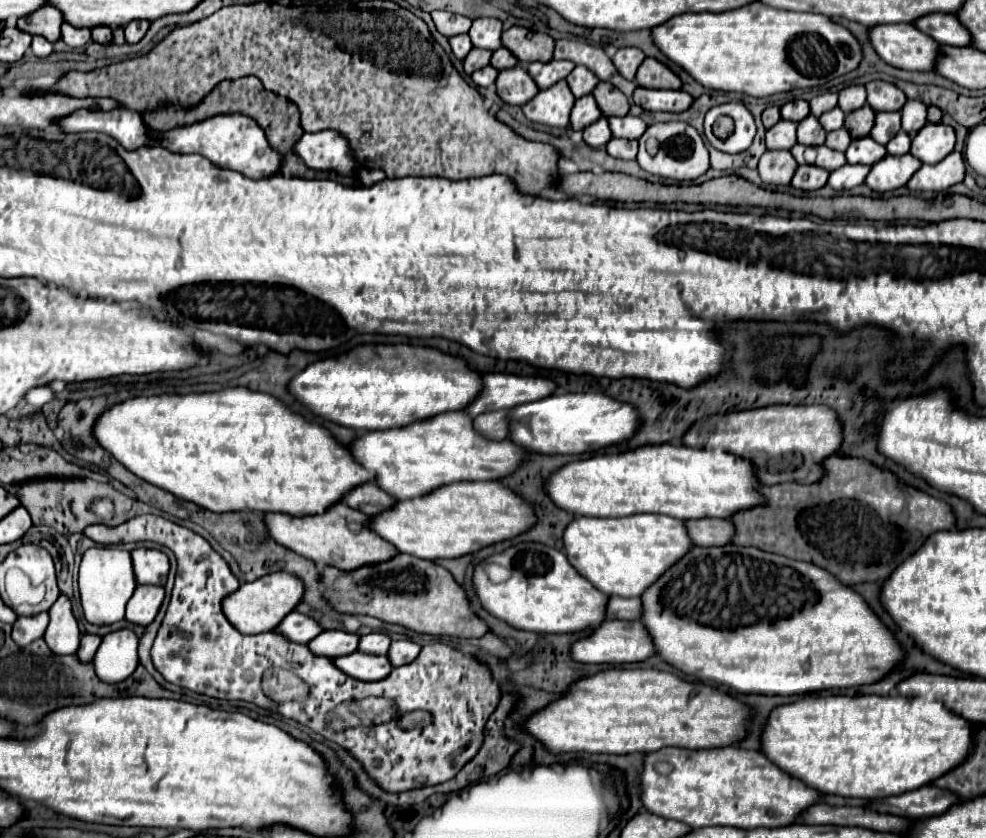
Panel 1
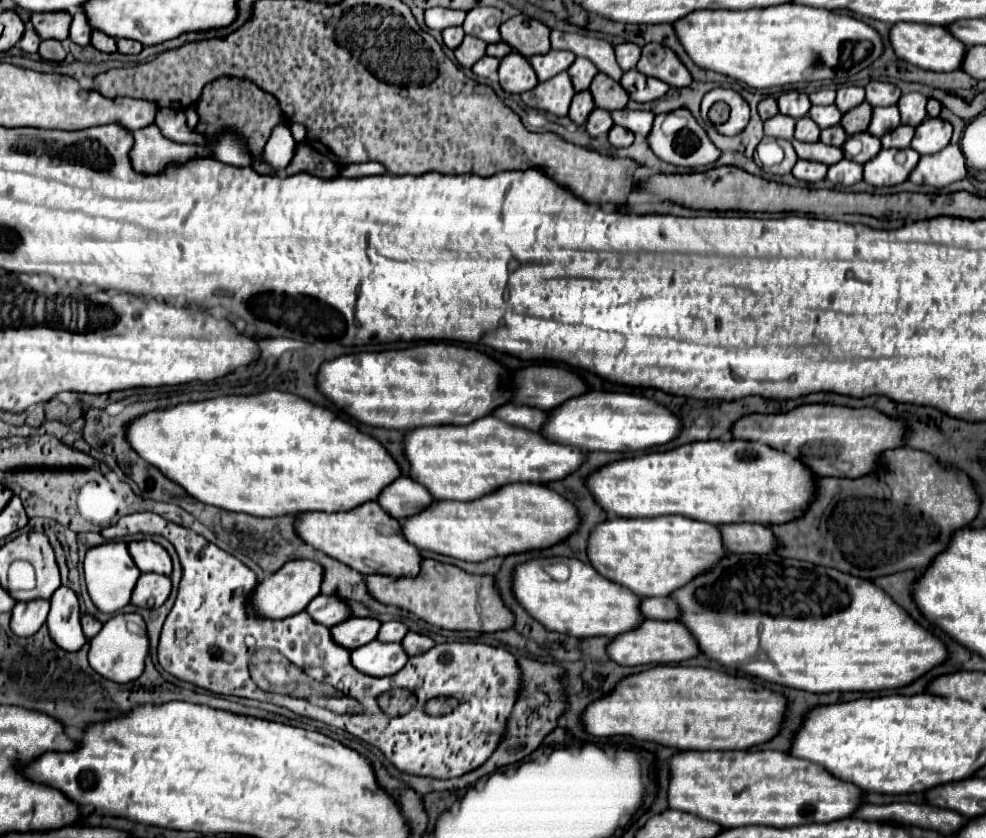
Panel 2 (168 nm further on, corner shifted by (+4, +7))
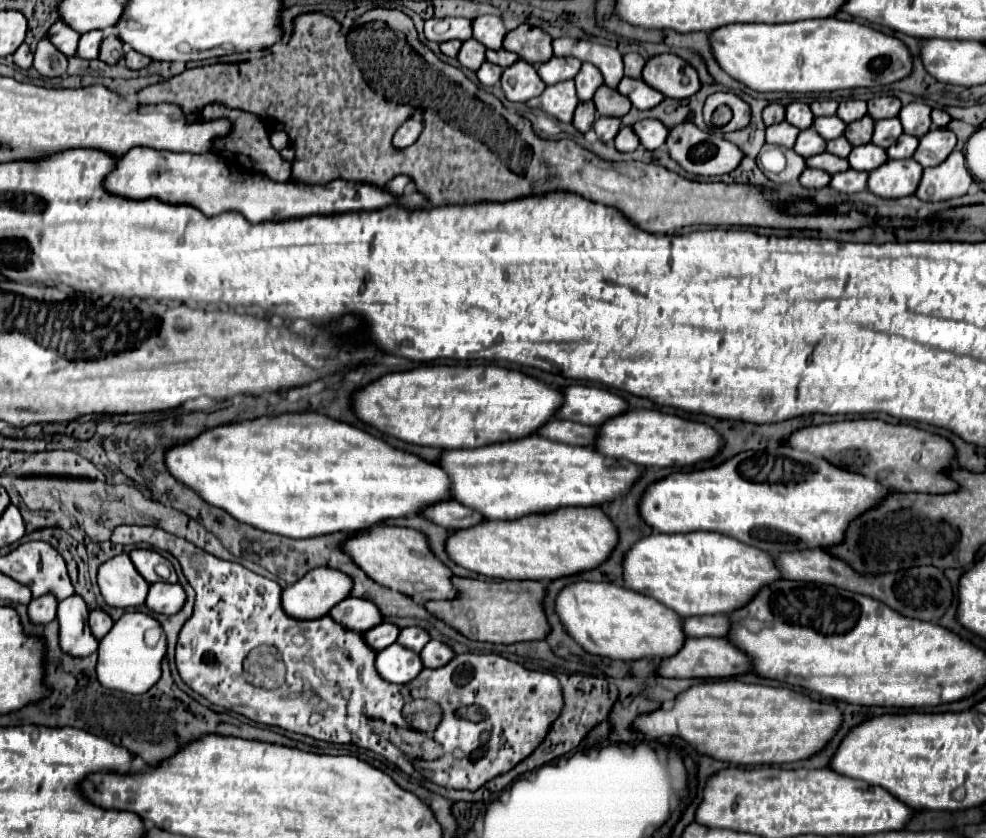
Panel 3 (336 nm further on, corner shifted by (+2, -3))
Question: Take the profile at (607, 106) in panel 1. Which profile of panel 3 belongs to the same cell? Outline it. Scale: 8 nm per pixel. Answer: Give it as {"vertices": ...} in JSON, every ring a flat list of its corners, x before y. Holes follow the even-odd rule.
{"vertices":[[601,85,597,89,597,93,593,97,593,103,597,107,597,113,605,115,605,117,623,117,631,109,629,99,625,99,619,91,615,91,607,85]]}

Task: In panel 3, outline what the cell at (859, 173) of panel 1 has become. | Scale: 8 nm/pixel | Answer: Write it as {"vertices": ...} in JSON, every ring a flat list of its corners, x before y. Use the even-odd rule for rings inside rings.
{"vertices":[[847,169,831,177,831,187,839,193,859,193,867,187,867,177,869,177,867,171]]}

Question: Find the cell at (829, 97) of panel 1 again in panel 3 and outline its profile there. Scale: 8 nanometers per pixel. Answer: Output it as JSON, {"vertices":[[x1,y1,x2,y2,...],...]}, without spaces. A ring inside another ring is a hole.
{"vertices":[[813,101,811,111,815,117,821,115,835,115,837,113,837,101]]}

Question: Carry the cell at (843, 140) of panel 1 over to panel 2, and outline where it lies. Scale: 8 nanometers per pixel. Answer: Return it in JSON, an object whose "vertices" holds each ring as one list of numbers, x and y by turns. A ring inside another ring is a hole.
{"vertices":[[833,125,821,131,821,141,827,145,835,145,835,147,843,147,843,143,847,141,847,133,841,125]]}

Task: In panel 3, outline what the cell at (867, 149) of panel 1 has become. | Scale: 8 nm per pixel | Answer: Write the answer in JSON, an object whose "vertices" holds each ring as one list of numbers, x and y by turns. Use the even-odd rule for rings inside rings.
{"vertices":[[867,143,867,145,853,147,847,159,851,167,857,171,873,171,875,167,881,167,887,161,887,151,873,143]]}

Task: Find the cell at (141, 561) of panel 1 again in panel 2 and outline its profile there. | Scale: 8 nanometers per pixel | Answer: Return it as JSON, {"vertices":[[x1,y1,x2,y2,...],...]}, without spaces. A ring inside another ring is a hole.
{"vertices":[[151,539,131,541,129,553,131,553,135,565,141,569,141,573,171,575,171,557,159,543,155,543]]}

